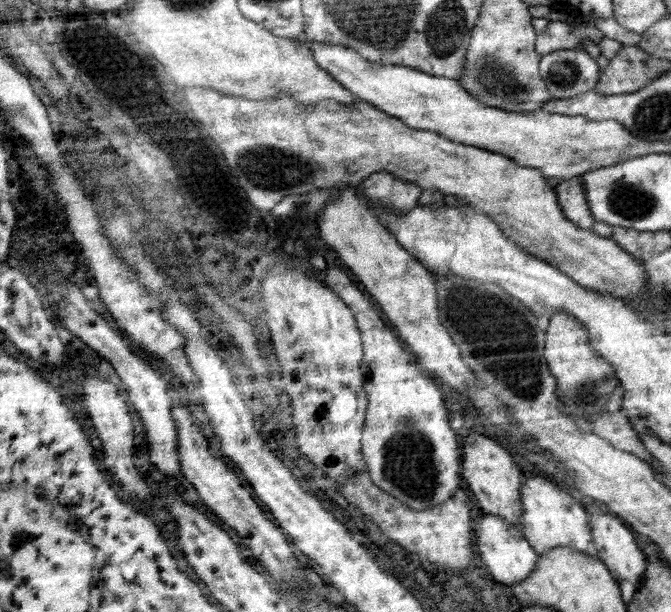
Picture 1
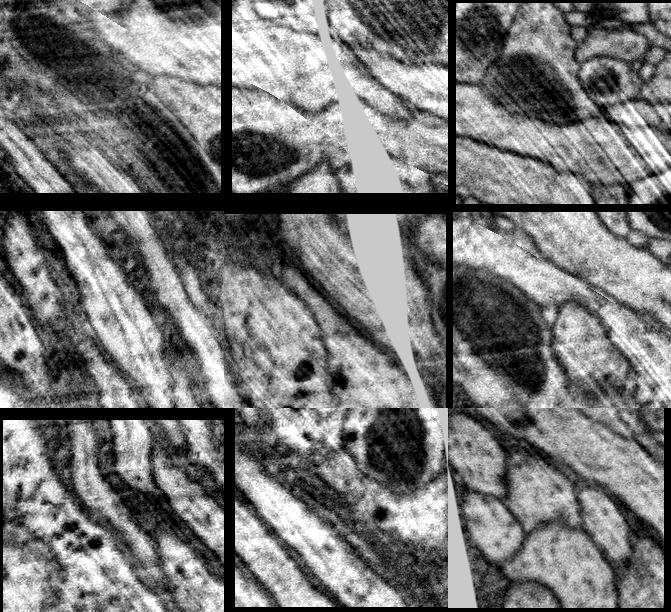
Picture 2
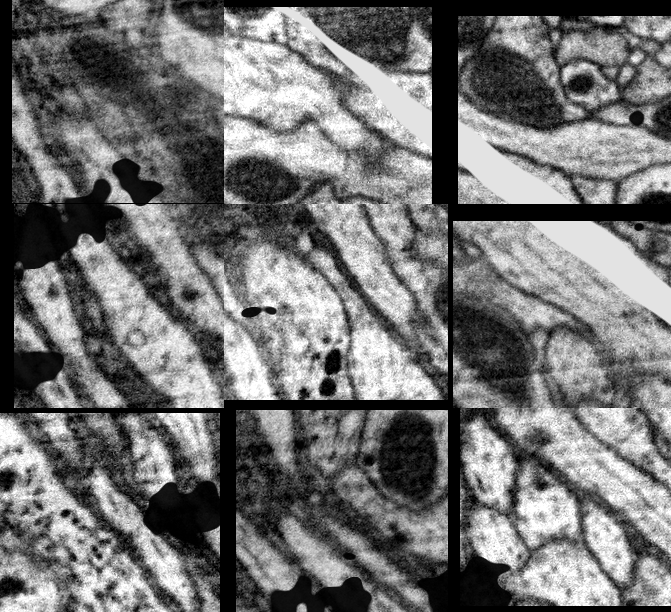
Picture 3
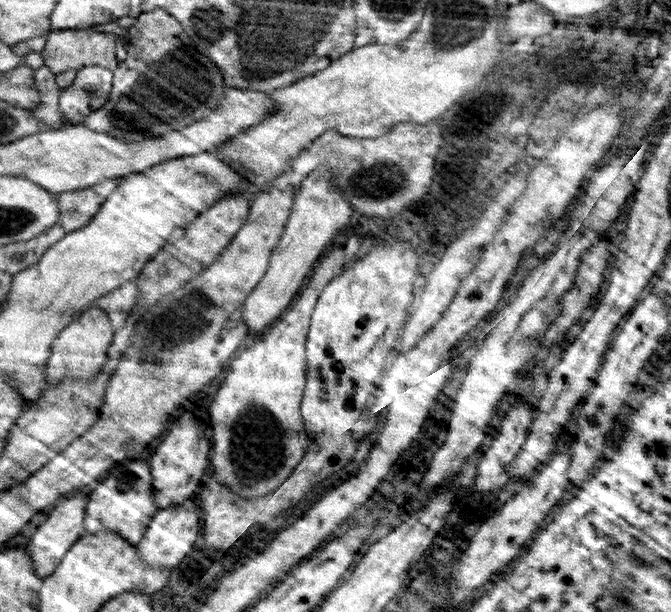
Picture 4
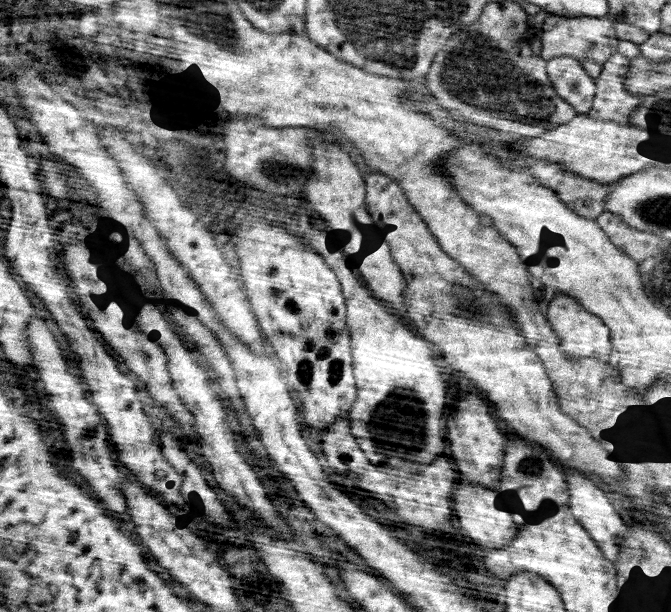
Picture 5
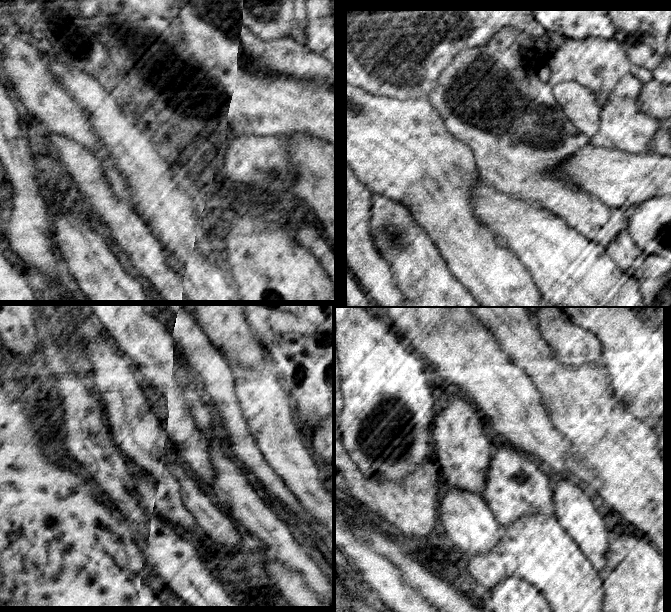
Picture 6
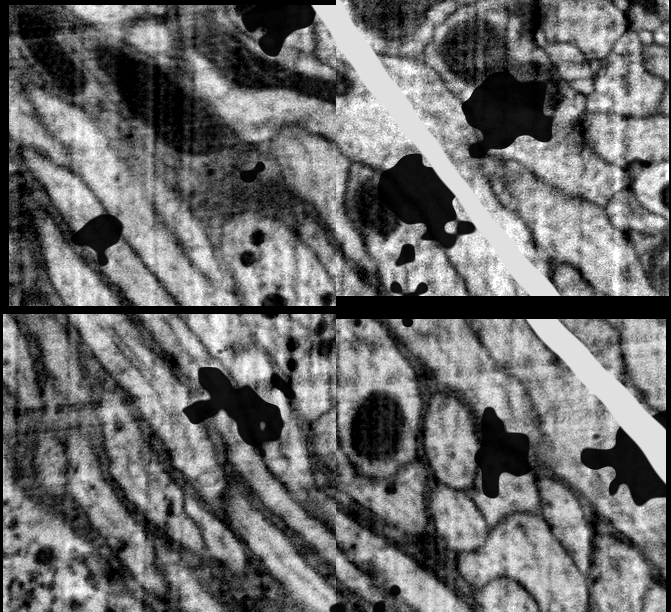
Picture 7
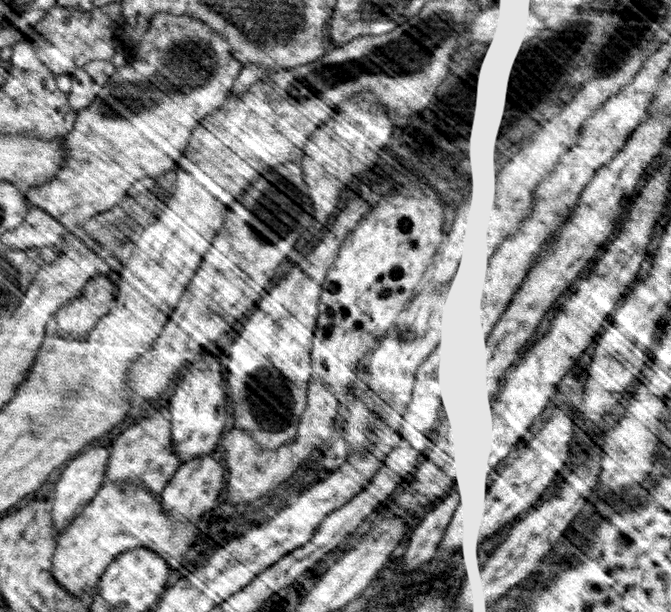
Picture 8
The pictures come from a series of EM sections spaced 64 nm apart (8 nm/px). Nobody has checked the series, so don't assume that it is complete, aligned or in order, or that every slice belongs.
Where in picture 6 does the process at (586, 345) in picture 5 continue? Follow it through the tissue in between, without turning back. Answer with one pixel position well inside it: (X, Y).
(575, 346)

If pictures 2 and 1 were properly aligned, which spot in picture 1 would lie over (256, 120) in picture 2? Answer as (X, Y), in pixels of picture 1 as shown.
(273, 137)

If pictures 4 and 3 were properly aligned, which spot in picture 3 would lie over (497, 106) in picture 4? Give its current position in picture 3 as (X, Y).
(169, 98)

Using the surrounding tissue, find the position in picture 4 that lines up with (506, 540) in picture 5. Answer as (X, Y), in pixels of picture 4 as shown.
(152, 552)

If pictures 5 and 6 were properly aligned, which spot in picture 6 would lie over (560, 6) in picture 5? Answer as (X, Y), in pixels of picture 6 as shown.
(569, 29)

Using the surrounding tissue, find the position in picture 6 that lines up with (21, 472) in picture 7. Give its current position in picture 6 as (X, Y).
(26, 437)

